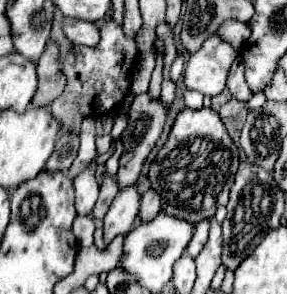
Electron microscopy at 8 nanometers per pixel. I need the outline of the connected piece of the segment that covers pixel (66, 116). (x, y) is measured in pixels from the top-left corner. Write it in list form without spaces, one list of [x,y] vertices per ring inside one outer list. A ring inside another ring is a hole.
[[[113,17],[101,27],[101,41],[97,47],[73,45],[73,49],[61,63],[61,71],[67,77],[67,87],[63,95],[57,97],[57,101],[53,101],[51,105],[51,115],[59,121],[63,131],[81,133],[81,121],[85,117],[99,119],[121,105],[123,97],[129,91],[135,65],[135,53],[127,49],[137,49],[137,43],[135,39],[125,37],[121,25]]]

